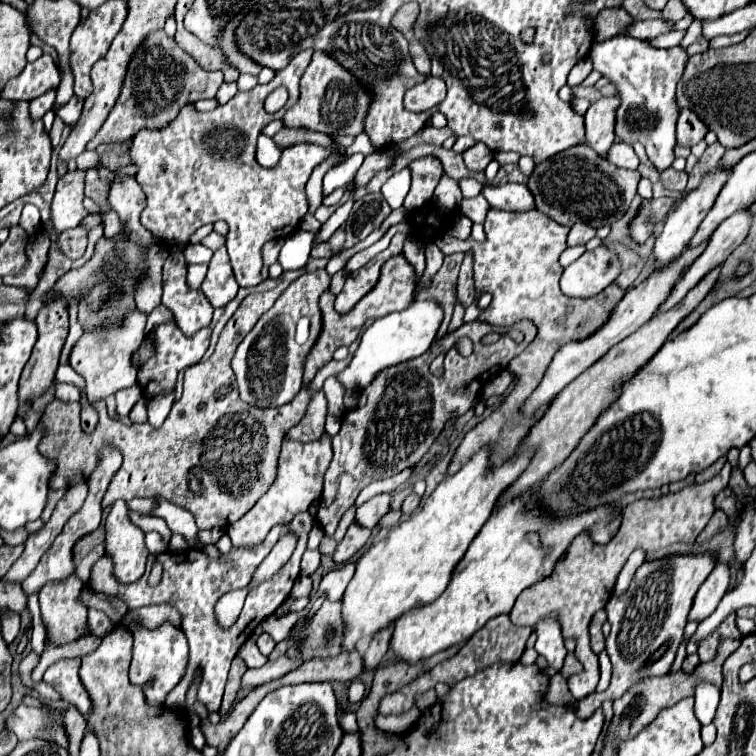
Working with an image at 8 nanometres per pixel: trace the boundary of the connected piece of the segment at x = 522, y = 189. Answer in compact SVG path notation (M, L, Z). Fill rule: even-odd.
M504 183L504 185L484 185L482 195L488 199L490 207L506 211L528 211L534 209L532 193L526 185Z

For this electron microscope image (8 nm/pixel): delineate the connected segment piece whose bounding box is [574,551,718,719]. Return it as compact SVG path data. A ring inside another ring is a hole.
M706 551L644 561L632 577L630 587L622 595L612 593L612 599L608 599L604 607L608 621L612 623L612 631L606 637L606 653L614 667L612 683L604 693L592 693L576 701L574 711L580 719L588 719L606 699L618 699L638 679L666 675L670 671L676 651L684 641L684 627L694 593L714 569L716 559L716 553Z

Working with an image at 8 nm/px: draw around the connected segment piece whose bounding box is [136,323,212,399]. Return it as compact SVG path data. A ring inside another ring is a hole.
M160 323L154 327L154 345L156 345L156 351L154 355L144 361L140 367L138 367L138 379L136 383L140 385L140 389L144 391L144 397L146 399L152 399L152 397L158 397L158 395L168 395L174 391L176 387L176 377L178 377L178 371L190 367L190 365L196 365L202 355L206 353L208 345L210 345L210 333L212 329L210 327L204 327L200 329L196 335L184 335L176 323Z

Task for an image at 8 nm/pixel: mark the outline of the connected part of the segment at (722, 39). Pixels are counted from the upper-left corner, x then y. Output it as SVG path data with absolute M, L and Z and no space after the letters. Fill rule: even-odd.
M734 34L732 36L718 36L716 39L712 39L710 41L710 47L714 47L714 49L720 49L720 47L727 47L733 44L737 44L743 41L747 35L739 35Z

